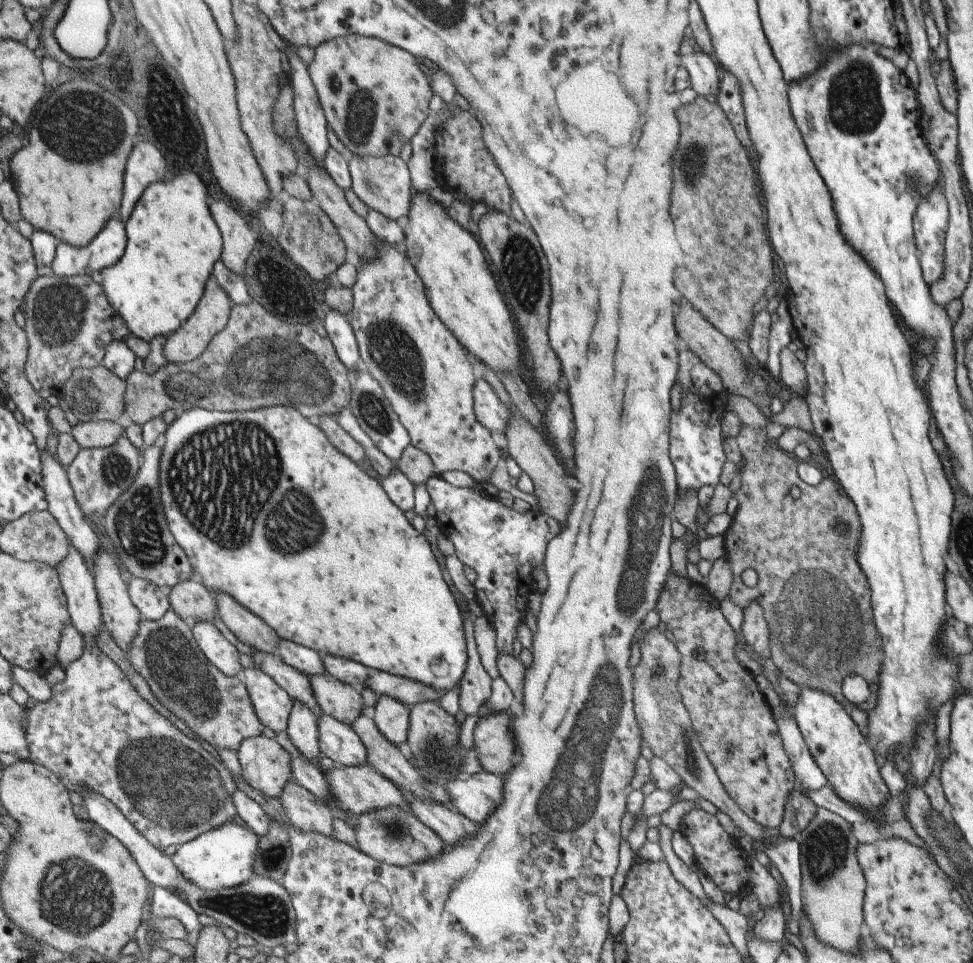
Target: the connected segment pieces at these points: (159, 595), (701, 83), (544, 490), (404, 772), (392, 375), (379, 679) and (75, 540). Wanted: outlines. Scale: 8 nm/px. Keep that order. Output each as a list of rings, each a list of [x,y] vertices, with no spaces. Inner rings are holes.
[[[130,575],[127,578],[126,591],[141,619],[159,620],[170,608],[166,591],[157,588],[155,584],[147,584],[147,580],[142,578]]]
[[[691,54],[683,58],[683,64],[689,72],[691,88],[702,97],[718,92],[721,70],[717,63],[705,54]]]
[[[481,363],[481,366],[483,366],[483,380],[491,386],[495,396],[499,400],[503,400],[503,404],[507,404],[507,410],[511,412],[511,420],[507,420],[507,428],[505,428],[504,434],[507,439],[508,456],[513,458],[522,472],[525,472],[531,479],[534,486],[532,495],[535,495],[537,506],[539,506],[542,514],[551,516],[559,523],[563,522],[565,520],[565,512],[569,510],[569,500],[573,498],[573,492],[563,484],[563,476],[565,474],[563,474],[563,468],[557,462],[557,454],[549,446],[549,443],[539,436],[539,432],[525,418],[521,418],[517,410],[511,406],[507,391],[505,392],[503,386],[501,386],[502,382],[497,380],[497,375],[489,368],[485,368],[486,366],[483,363]]]
[[[360,714],[350,724],[350,727],[353,729],[353,732],[357,734],[359,740],[363,743],[363,746],[365,746],[365,752],[367,754],[366,764],[372,769],[375,769],[381,776],[390,780],[403,792],[412,794],[415,798],[419,798],[419,800],[435,802],[435,804],[440,804],[441,806],[451,807],[449,796],[447,796],[444,787],[438,783],[431,784],[431,782],[423,780],[423,778],[417,774],[417,770],[415,770],[415,768],[401,756],[401,752],[397,750],[397,747],[391,744],[389,740],[383,738],[383,734],[377,730],[377,727],[371,718]]]
[[[375,238],[375,258],[359,260],[357,278],[350,290],[352,309],[348,319],[361,367],[381,386],[391,410],[407,431],[410,444],[429,456],[437,475],[446,470],[459,470],[471,476],[475,484],[487,482],[493,468],[501,465],[502,451],[495,447],[491,433],[475,420],[471,392],[475,384],[473,366],[467,358],[468,352],[431,310],[422,280],[408,256]]]
[[[375,670],[368,673],[364,686],[379,696],[391,696],[393,700],[399,700],[407,710],[415,703],[439,699],[443,693],[423,686],[421,682]]]
[[[45,453],[42,457],[39,455],[42,473],[43,494],[45,494],[45,500],[47,502],[46,510],[49,514],[55,518],[59,528],[65,533],[68,538],[68,543],[79,551],[81,558],[85,560],[85,564],[90,565],[93,562],[93,556],[95,552],[99,550],[99,541],[97,536],[91,529],[91,526],[87,524],[85,516],[81,514],[75,498],[73,498],[73,492],[71,492],[71,486],[67,480],[67,474],[65,474],[65,468],[57,462],[57,459],[49,454]]]

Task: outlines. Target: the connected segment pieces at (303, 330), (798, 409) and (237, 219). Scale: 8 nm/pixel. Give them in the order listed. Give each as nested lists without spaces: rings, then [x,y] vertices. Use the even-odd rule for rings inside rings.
[[[255,301],[245,306],[233,304],[225,326],[215,333],[205,350],[191,362],[166,363],[151,374],[133,368],[125,381],[124,411],[132,422],[139,425],[160,417],[165,410],[174,410],[179,414],[192,407],[199,407],[207,410],[223,408],[223,412],[231,412],[231,408],[263,408],[272,405],[290,405],[316,425],[319,416],[334,416],[341,408],[347,407],[350,396],[349,374],[343,362],[337,358],[329,339],[321,338],[308,323],[289,324],[271,316]]]
[[[792,394],[787,404],[782,407],[779,413],[771,413],[765,418],[768,423],[775,422],[775,424],[785,428],[797,427],[815,437],[806,399],[797,394]]]
[[[215,200],[209,206],[209,212],[214,218],[222,238],[220,261],[229,268],[235,276],[242,276],[245,270],[245,260],[255,244],[254,229],[249,228],[246,218],[239,209],[227,200]]]

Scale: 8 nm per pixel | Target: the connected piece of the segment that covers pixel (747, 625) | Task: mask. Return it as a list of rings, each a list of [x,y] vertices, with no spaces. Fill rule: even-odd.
[[[753,600],[742,609],[742,622],[740,626],[743,642],[759,656],[759,658],[767,658],[770,656],[769,648],[769,628],[765,616],[763,616],[763,608]]]

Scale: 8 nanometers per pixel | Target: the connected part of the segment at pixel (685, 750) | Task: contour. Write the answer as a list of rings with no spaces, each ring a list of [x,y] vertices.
[[[657,626],[648,631],[643,628],[637,632],[636,636],[640,659],[632,670],[632,707],[643,744],[649,747],[654,756],[661,758],[679,776],[685,786],[693,790],[701,799],[711,802],[718,811],[727,814],[733,824],[745,836],[749,836],[749,840],[761,842],[763,827],[749,820],[735,805],[734,800],[729,798],[714,768],[704,755],[701,746],[696,742],[690,718],[677,690],[680,662],[675,642],[667,639],[664,632],[660,632]]]

